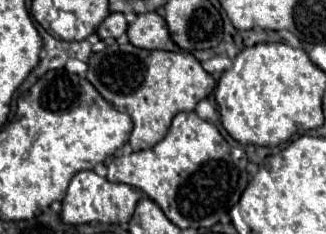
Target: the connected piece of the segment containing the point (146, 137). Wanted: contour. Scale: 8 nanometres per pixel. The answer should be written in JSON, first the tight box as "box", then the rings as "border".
{"box":[87,43,215,151],"border":[[[111,43],[105,51],[89,57],[87,81],[121,113],[133,119],[129,145],[133,151],[143,151],[159,143],[171,119],[181,111],[193,111],[195,105],[211,93],[215,79],[201,63],[184,51],[147,51],[131,43]]]}

